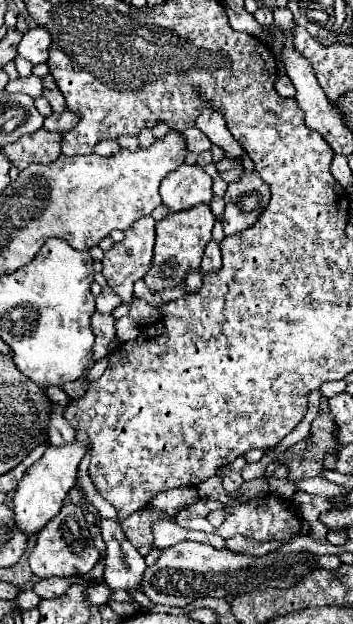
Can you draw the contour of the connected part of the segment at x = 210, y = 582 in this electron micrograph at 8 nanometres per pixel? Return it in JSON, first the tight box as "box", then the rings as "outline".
{"box":[142,542,316,606],"outline":[[[178,542],[172,548],[160,552],[154,566],[144,572],[142,590],[156,604],[186,606],[198,598],[236,598],[250,590],[266,588],[290,588],[296,586],[304,574],[316,570],[316,554],[310,552],[268,552],[264,556],[250,556],[242,552],[232,552],[228,548],[214,548],[202,542]]]}

